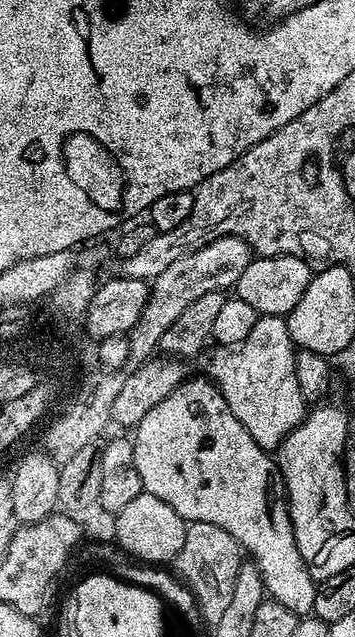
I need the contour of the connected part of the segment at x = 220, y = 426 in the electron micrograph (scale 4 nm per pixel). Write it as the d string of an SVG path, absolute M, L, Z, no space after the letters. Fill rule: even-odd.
M206 378L184 379L135 425L133 443L133 458L137 462L137 474L141 474L144 492L173 506L183 520L213 522L213 526L221 526L221 530L233 534L240 549L244 553L251 552L250 559L259 568L270 599L281 602L281 606L289 606L296 614L307 614L314 609L317 581L309 574L301 550L295 545L283 475L279 473L276 461L272 457L270 460L264 448L249 438L249 430L233 418L233 410L229 410L216 384Z

